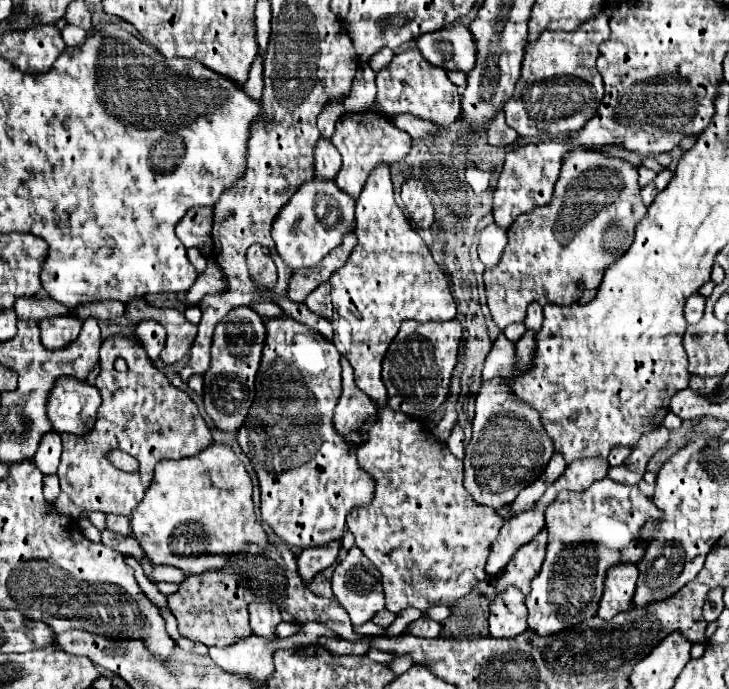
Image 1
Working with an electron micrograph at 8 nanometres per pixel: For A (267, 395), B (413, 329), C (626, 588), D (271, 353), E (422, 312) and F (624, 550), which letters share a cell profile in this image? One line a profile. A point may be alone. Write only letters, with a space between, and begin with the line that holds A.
A D
B
C
E
F

